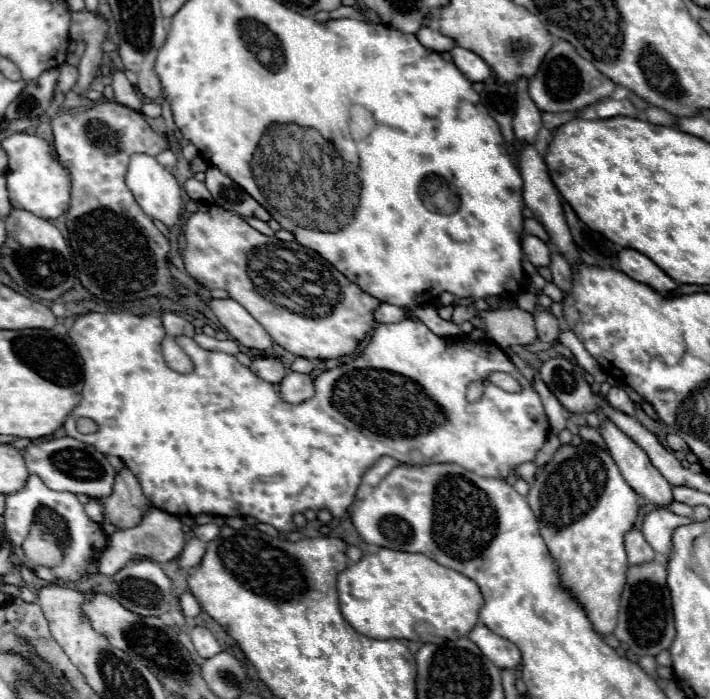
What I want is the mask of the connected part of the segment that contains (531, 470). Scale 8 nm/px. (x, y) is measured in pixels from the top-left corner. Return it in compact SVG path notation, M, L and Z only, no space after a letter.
M522 463L522 465L518 465L518 467L514 469L514 475L526 479L528 483L534 481L534 473L536 473L536 463Z

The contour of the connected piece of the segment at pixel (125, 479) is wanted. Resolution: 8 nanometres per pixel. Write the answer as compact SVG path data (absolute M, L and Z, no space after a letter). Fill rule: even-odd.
M122 467L116 473L114 491L102 501L102 505L104 521L118 529L130 529L132 525L138 525L140 517L150 507L136 477L128 467Z

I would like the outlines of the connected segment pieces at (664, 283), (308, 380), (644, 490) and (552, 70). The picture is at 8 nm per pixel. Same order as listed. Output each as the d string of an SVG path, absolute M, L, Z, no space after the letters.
M626 247L618 253L618 269L622 269L634 281L646 283L660 293L670 293L678 287L676 281L670 279L652 259L648 259L644 253L636 249Z
M288 371L288 375L280 383L280 395L288 403L302 403L314 395L314 381L310 375Z
M604 419L602 427L600 427L600 433L602 433L602 437L606 441L606 447L612 453L612 457L614 457L614 461L616 461L622 477L626 479L626 483L632 485L632 489L636 489L636 493L640 493L646 501L650 501L654 505L660 505L660 507L668 505L672 501L672 485L650 463L650 457L646 455L646 451L636 441L632 441L626 433L622 433L610 419Z
M556 39L552 49L546 53L538 73L530 79L530 97L540 111L578 111L592 105L614 91L614 83L602 75L588 59L578 55L574 45L564 39Z

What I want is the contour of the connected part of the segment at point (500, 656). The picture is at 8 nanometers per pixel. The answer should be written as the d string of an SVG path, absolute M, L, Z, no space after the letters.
M476 625L468 637L500 669L516 669L522 661L522 655L516 649L516 645L512 645L508 639L492 633L486 625Z

